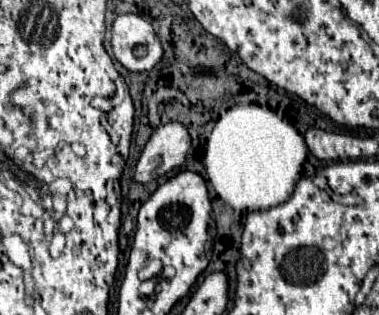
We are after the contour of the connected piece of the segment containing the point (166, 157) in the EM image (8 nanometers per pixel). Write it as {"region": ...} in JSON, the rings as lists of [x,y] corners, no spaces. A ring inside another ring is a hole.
{"region":[[[179,122],[159,125],[147,141],[133,173],[135,183],[149,183],[159,175],[183,165],[191,139]]]}

